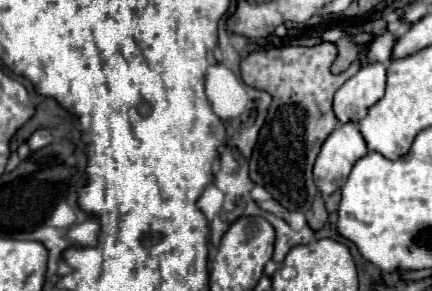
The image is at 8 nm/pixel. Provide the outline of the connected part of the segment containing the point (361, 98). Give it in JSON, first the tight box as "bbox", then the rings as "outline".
{"bbox":[334,62,386,122],"outline":[[[380,62],[364,64],[334,96],[334,112],[340,122],[358,122],[368,108],[384,96],[386,68]]]}

